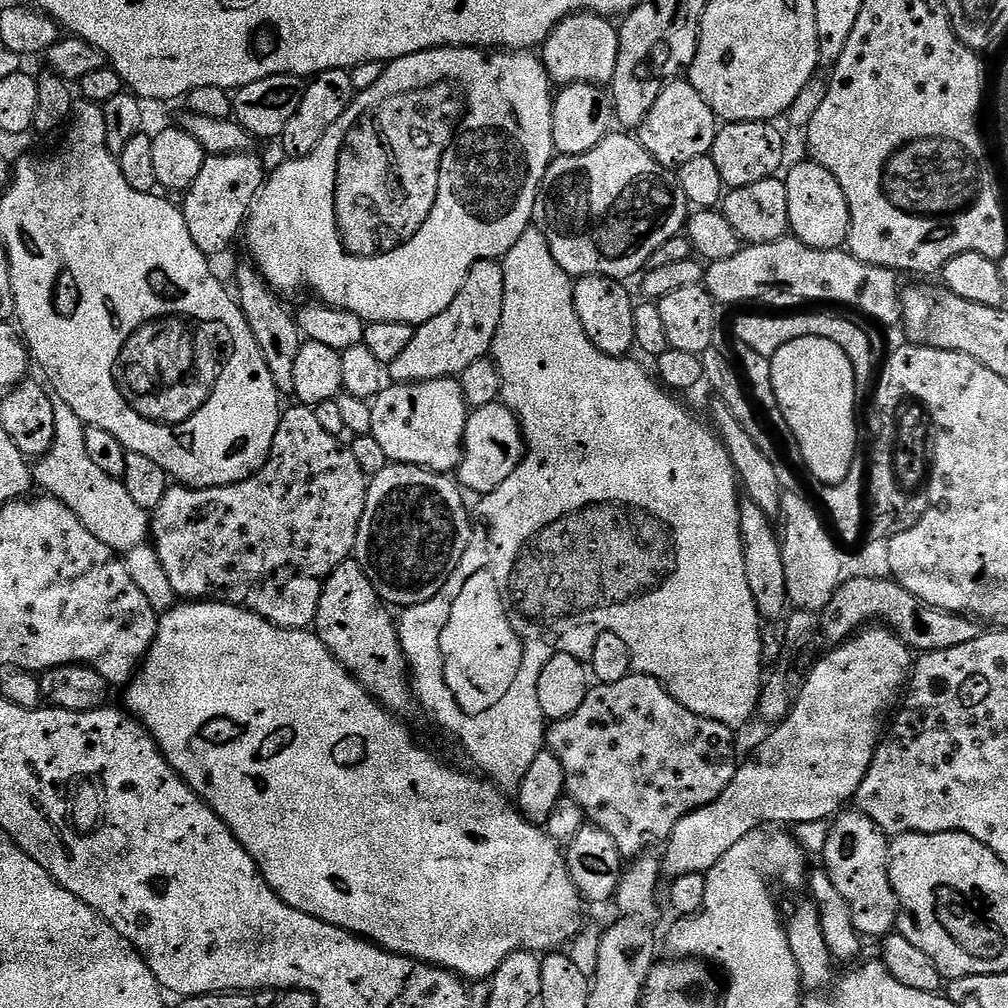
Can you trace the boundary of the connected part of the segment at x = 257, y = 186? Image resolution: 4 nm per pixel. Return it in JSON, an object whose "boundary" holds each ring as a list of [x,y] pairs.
{"boundary":[[[251,151],[222,154],[221,156],[205,155],[198,178],[194,178],[191,188],[183,193],[182,211],[186,218],[186,227],[190,230],[190,238],[194,238],[194,246],[198,246],[198,250],[202,250],[209,258],[215,258],[219,252],[226,251],[235,242],[236,236],[238,240],[245,227],[248,213],[252,211],[256,197],[260,195],[260,189],[264,186],[266,168],[264,172],[263,162],[252,155]]]}

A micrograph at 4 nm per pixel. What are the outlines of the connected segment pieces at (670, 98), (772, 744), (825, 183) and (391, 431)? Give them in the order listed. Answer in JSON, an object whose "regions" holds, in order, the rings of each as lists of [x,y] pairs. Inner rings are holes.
{"regions":[[[[677,78],[664,85],[658,98],[638,129],[638,139],[657,162],[669,170],[678,170],[690,158],[709,155],[718,131],[718,121],[710,106],[687,79]]],[[[887,626],[865,627],[828,651],[832,652],[826,653],[809,670],[801,688],[799,685],[788,717],[769,731],[772,733],[749,754],[745,764],[743,761],[737,767],[730,786],[726,786],[714,802],[686,814],[686,818],[674,826],[663,845],[662,872],[665,877],[675,878],[698,872],[707,874],[714,862],[718,862],[730,846],[742,842],[746,834],[765,826],[831,821],[847,805],[844,803],[855,797],[881,742],[880,723],[888,711],[893,711],[892,703],[895,700],[897,703],[898,697],[905,691],[914,663],[914,652]]],[[[807,163],[794,165],[786,175],[791,235],[811,248],[840,248],[847,241],[850,226],[850,210],[842,194],[842,186],[838,186],[834,174],[821,164]]],[[[456,378],[447,380],[427,380],[426,382],[414,382],[413,384],[397,384],[389,383],[380,389],[380,393],[371,401],[372,413],[374,414],[374,422],[372,423],[372,434],[378,443],[382,445],[382,450],[386,450],[389,461],[398,464],[416,464],[420,468],[429,468],[431,472],[442,472],[452,474],[460,467],[460,459],[464,456],[464,431],[466,430],[466,422],[468,421],[469,407],[464,400],[464,395],[460,389],[460,381]]]]}

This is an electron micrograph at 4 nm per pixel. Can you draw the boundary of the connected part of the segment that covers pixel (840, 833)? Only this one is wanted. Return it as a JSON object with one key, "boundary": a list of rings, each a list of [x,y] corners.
{"boundary":[[[844,810],[831,821],[826,846],[822,853],[822,867],[830,874],[830,882],[850,906],[854,914],[854,926],[861,937],[877,936],[883,938],[896,928],[896,917],[900,902],[890,886],[888,873],[889,837],[865,812]]]}

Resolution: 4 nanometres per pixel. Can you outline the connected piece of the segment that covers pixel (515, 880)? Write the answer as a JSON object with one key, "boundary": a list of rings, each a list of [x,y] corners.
{"boundary":[[[197,600],[195,602],[180,602],[169,612],[163,613],[159,617],[156,625],[156,637],[152,645],[148,648],[148,654],[140,662],[140,667],[128,681],[124,692],[123,707],[131,715],[137,717],[144,729],[152,737],[152,741],[160,748],[160,753],[166,758],[166,762],[176,771],[183,780],[226,822],[226,826],[238,838],[238,842],[246,850],[249,861],[255,864],[257,872],[262,874],[262,878],[282,898],[286,906],[294,910],[302,910],[302,914],[310,914],[330,926],[338,926],[347,932],[355,932],[357,936],[362,936],[366,940],[377,944],[379,948],[385,948],[388,952],[393,952],[399,956],[409,956],[411,960],[421,964],[430,964],[438,968],[445,968],[447,972],[455,972],[457,976],[468,982],[484,982],[496,973],[498,966],[510,954],[515,952],[535,952],[537,954],[547,954],[561,946],[567,945],[576,936],[586,920],[586,904],[580,895],[580,891],[574,886],[574,882],[568,873],[568,861],[561,845],[548,837],[547,831],[539,824],[531,824],[525,816],[519,812],[517,805],[512,804],[507,795],[501,792],[491,780],[483,775],[475,774],[471,776],[468,772],[463,772],[460,768],[451,768],[444,760],[439,760],[428,748],[423,748],[418,741],[412,740],[412,732],[403,724],[399,715],[388,711],[384,705],[379,704],[361,684],[356,681],[356,677],[349,674],[347,668],[341,666],[336,661],[334,654],[316,635],[315,631],[303,628],[280,628],[277,624],[272,624],[266,618],[254,614],[245,608],[239,608],[233,604],[222,604],[219,600]]]}

